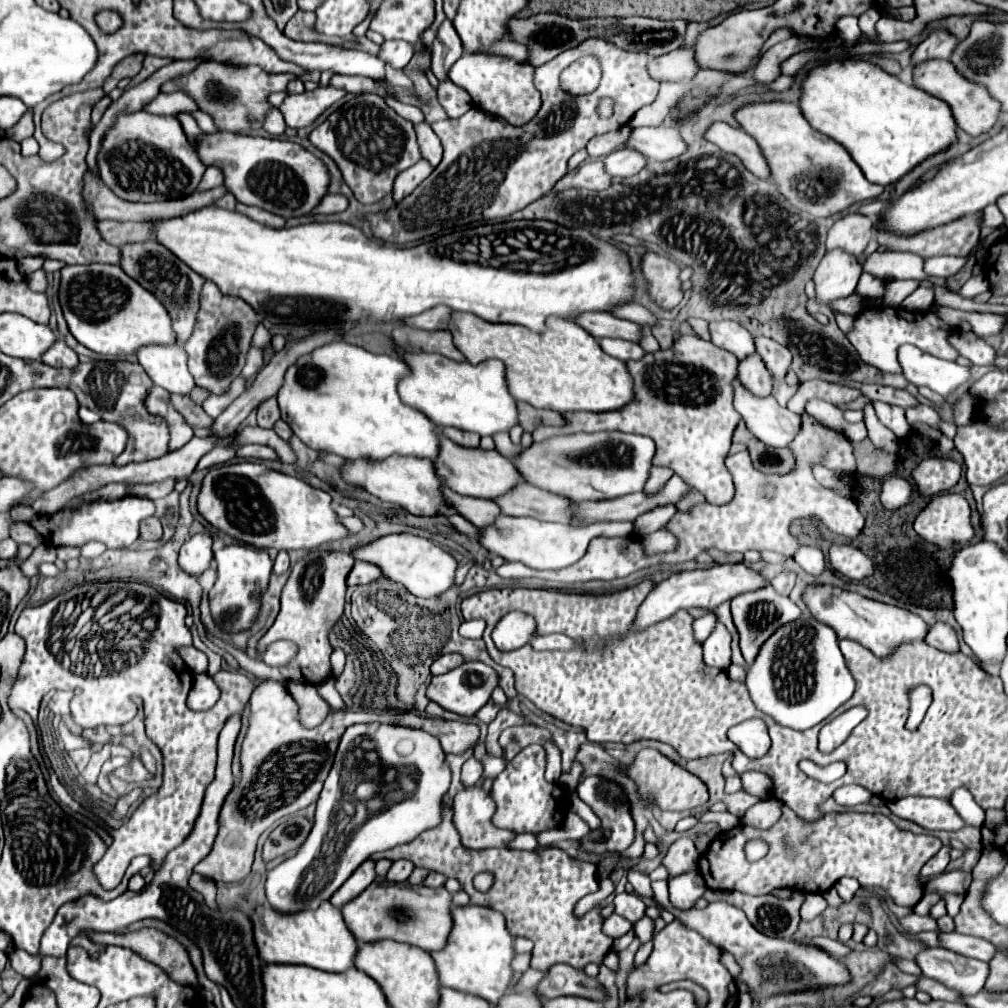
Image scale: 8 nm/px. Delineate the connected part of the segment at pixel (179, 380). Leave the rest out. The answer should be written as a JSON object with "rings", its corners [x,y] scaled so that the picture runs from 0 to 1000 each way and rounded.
{"rings":[[[147,341],[145,345],[137,345],[135,355],[137,355],[137,361],[145,367],[145,371],[149,373],[149,377],[155,383],[159,383],[159,385],[163,385],[163,387],[167,387],[171,391],[187,391],[192,385],[192,375],[187,369],[187,363],[185,363],[187,353],[185,353],[181,343],[173,343],[173,341],[165,341],[165,343],[161,343],[161,341]]]}

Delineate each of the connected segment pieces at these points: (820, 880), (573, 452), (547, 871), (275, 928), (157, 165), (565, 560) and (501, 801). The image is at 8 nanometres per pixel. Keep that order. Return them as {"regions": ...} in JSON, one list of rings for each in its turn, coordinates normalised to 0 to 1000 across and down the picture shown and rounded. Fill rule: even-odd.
{"regions":[[[[776,802],[776,812],[764,823],[748,823],[742,819],[732,817],[726,823],[712,827],[702,843],[694,849],[692,865],[696,867],[698,875],[706,883],[732,883],[744,889],[764,887],[768,881],[784,881],[790,885],[819,885],[823,883],[833,871],[843,869],[853,875],[855,881],[873,881],[879,883],[881,889],[893,899],[909,899],[915,891],[913,883],[913,861],[935,841],[935,835],[929,829],[909,829],[905,825],[895,825],[889,817],[877,808],[849,808],[849,806],[818,807],[815,813],[808,817],[800,817],[782,802]],[[744,833],[758,833],[762,837],[762,847],[756,853],[744,855],[738,849],[738,837]]],[[[571,429],[550,433],[540,438],[528,438],[528,442],[514,448],[510,460],[514,468],[518,468],[520,478],[554,492],[562,492],[567,498],[577,498],[605,496],[637,488],[647,462],[647,452],[649,438],[641,433],[621,429]]],[[[440,800],[440,813],[437,819],[419,825],[407,837],[393,839],[383,845],[373,845],[369,851],[385,853],[407,853],[411,859],[419,859],[431,865],[438,865],[444,871],[452,871],[460,885],[466,889],[468,897],[484,899],[500,907],[502,921],[508,929],[518,929],[530,935],[526,960],[544,962],[546,958],[558,954],[567,960],[577,962],[581,956],[597,956],[599,948],[607,938],[607,931],[597,927],[595,903],[587,901],[581,909],[571,911],[567,907],[571,895],[593,883],[591,859],[565,851],[560,843],[544,839],[538,843],[504,843],[504,841],[484,841],[484,843],[460,843],[456,837],[454,823],[448,815],[448,802]],[[474,865],[488,865],[490,879],[478,887],[468,879],[468,871]]],[[[321,893],[313,903],[304,903],[304,905],[294,905],[294,907],[280,907],[272,905],[268,899],[256,899],[250,907],[248,913],[252,913],[252,935],[256,937],[256,948],[260,948],[262,954],[272,954],[272,956],[302,956],[310,958],[315,962],[323,964],[341,964],[351,958],[351,946],[353,946],[353,933],[349,925],[343,921],[339,913],[339,905],[327,897],[327,893]]],[[[143,109],[117,117],[113,127],[105,129],[97,151],[101,181],[127,200],[157,200],[187,194],[200,179],[202,167],[175,115],[153,115]]],[[[494,512],[490,524],[476,524],[474,538],[488,550],[498,552],[504,558],[518,558],[524,563],[532,565],[554,565],[569,560],[581,548],[581,542],[591,532],[625,532],[629,528],[627,518],[603,518],[603,520],[585,520],[581,524],[567,524],[563,520],[536,518],[530,514],[510,514]]],[[[536,738],[522,740],[516,748],[512,748],[504,760],[490,772],[486,790],[492,798],[492,806],[488,810],[490,819],[504,821],[512,825],[540,825],[546,821],[554,821],[560,813],[560,808],[554,808],[556,798],[550,794],[548,784],[550,778],[540,772],[542,762],[542,744]]]]}

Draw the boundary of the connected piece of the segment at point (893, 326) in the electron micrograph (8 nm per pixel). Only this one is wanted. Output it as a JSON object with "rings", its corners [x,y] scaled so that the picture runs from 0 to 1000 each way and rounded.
{"rings":[[[869,304],[869,306],[857,306],[855,310],[849,312],[845,327],[841,329],[841,337],[845,339],[845,343],[851,347],[853,355],[859,361],[863,361],[875,369],[889,371],[889,369],[895,369],[893,361],[891,361],[891,343],[895,343],[895,341],[907,341],[915,349],[921,349],[929,355],[948,357],[950,349],[946,345],[942,345],[942,339],[940,339],[942,329],[944,329],[944,325],[925,310],[899,310],[893,306]]]}

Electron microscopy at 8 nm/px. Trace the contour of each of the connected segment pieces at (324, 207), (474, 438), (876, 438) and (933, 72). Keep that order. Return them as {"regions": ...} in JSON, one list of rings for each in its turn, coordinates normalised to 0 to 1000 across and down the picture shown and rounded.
{"regions":[[[[321,194],[319,200],[312,206],[312,210],[308,210],[308,214],[333,212],[333,210],[341,210],[343,206],[345,206],[345,198],[341,194]]],[[[438,425],[438,431],[442,435],[446,435],[448,438],[452,438],[456,442],[464,442],[464,444],[472,444],[474,438],[476,438],[474,431],[470,431],[470,429],[458,429],[458,427],[452,427],[452,425]]],[[[859,401],[855,409],[857,409],[857,421],[861,425],[861,435],[867,438],[867,442],[873,444],[873,446],[879,446],[879,448],[889,450],[891,448],[889,433],[877,421],[873,421],[873,417],[869,415],[867,403],[865,401]]],[[[919,60],[919,63],[909,63],[905,67],[905,83],[909,87],[937,99],[944,109],[948,125],[964,135],[972,135],[972,133],[980,131],[986,125],[986,121],[990,119],[992,101],[988,101],[978,91],[976,85],[970,85],[970,83],[958,79],[954,73],[950,73],[950,69],[940,60]]]]}

